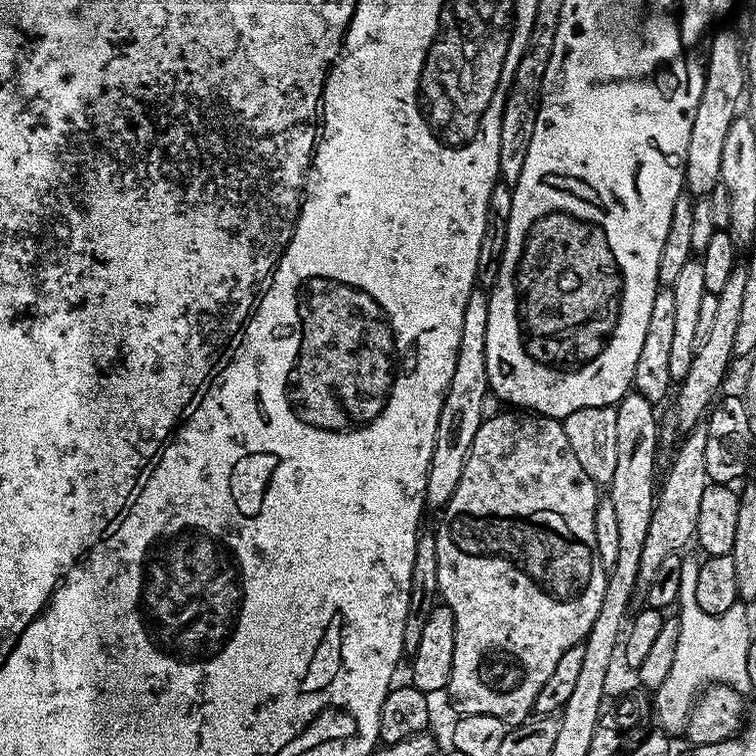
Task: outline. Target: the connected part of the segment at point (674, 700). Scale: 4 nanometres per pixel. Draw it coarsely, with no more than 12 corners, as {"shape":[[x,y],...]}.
{"shape":[[682,570],[680,633],[657,725],[683,733],[705,688],[754,688],[745,605],[706,614],[695,571]]}

